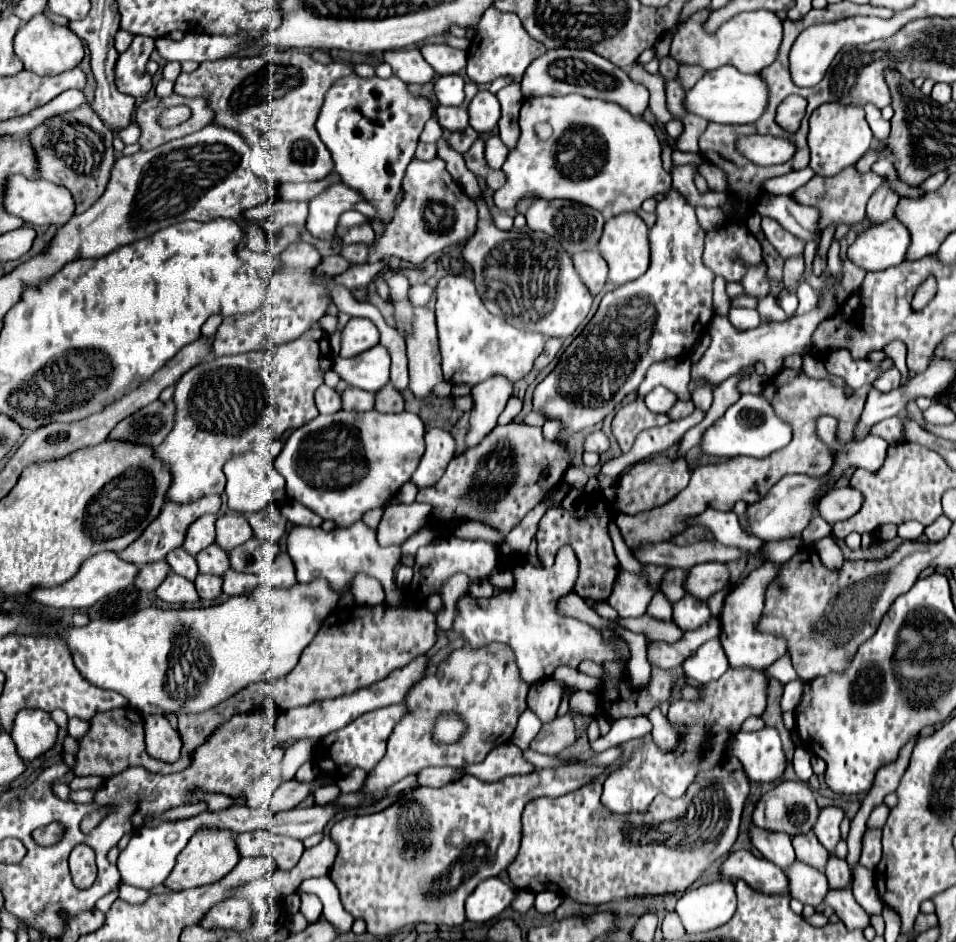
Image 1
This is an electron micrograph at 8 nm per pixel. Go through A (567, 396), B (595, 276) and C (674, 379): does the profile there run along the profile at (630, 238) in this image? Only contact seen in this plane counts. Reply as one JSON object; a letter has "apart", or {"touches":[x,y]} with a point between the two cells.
{"A":{"touches":[648,265]},"B":{"touches":[606,262]},"C":"apart"}

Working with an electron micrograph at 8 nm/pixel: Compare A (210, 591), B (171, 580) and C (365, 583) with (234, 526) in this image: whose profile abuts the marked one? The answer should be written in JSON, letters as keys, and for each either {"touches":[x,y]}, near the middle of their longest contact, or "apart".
{"A":"apart","B":"apart","C":"apart"}

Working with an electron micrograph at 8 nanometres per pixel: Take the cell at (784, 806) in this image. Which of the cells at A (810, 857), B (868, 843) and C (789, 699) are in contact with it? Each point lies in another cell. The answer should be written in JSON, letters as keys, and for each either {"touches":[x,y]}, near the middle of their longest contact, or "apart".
{"A":{"touches":[802,833]},"B":"apart","C":"apart"}

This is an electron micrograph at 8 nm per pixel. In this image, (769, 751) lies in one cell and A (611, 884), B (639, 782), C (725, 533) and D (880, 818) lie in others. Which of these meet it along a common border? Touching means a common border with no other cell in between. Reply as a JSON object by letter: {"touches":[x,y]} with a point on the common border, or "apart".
{"A":{"touches":[747,776]},"B":{"touches":[728,741]},"C":"apart","D":"apart"}

